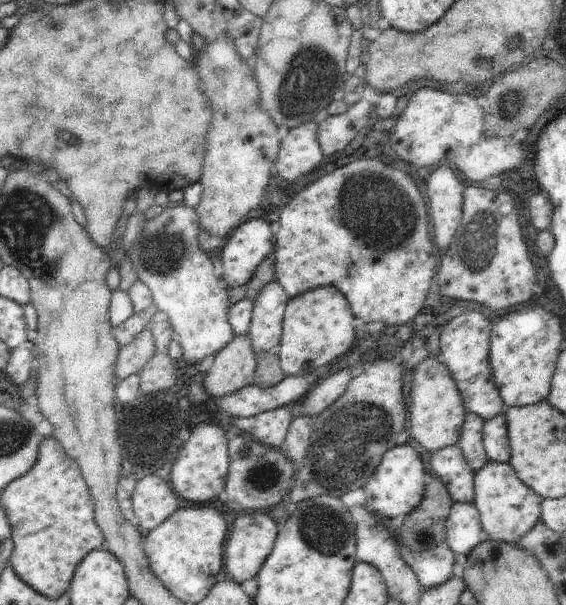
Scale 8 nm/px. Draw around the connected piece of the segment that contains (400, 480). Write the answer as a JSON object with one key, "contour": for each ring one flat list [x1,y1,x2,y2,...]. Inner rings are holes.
{"contour":[[408,442,403,446,396,445,385,452,381,463,364,487,365,496,367,496,364,507,369,513,377,512,391,519,402,514,407,517,417,506,421,505,429,477,424,472,425,466,423,466,422,458,416,451]]}

